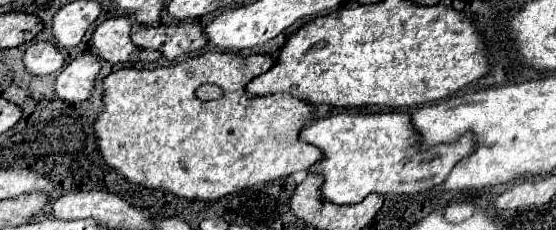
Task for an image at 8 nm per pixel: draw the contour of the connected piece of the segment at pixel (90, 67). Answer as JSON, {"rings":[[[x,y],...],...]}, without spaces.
{"rings":[[[86,52],[82,56],[78,56],[76,60],[72,60],[70,64],[66,64],[60,70],[60,74],[54,82],[56,96],[66,102],[88,100],[98,70],[100,70],[100,62],[94,54]]]}

